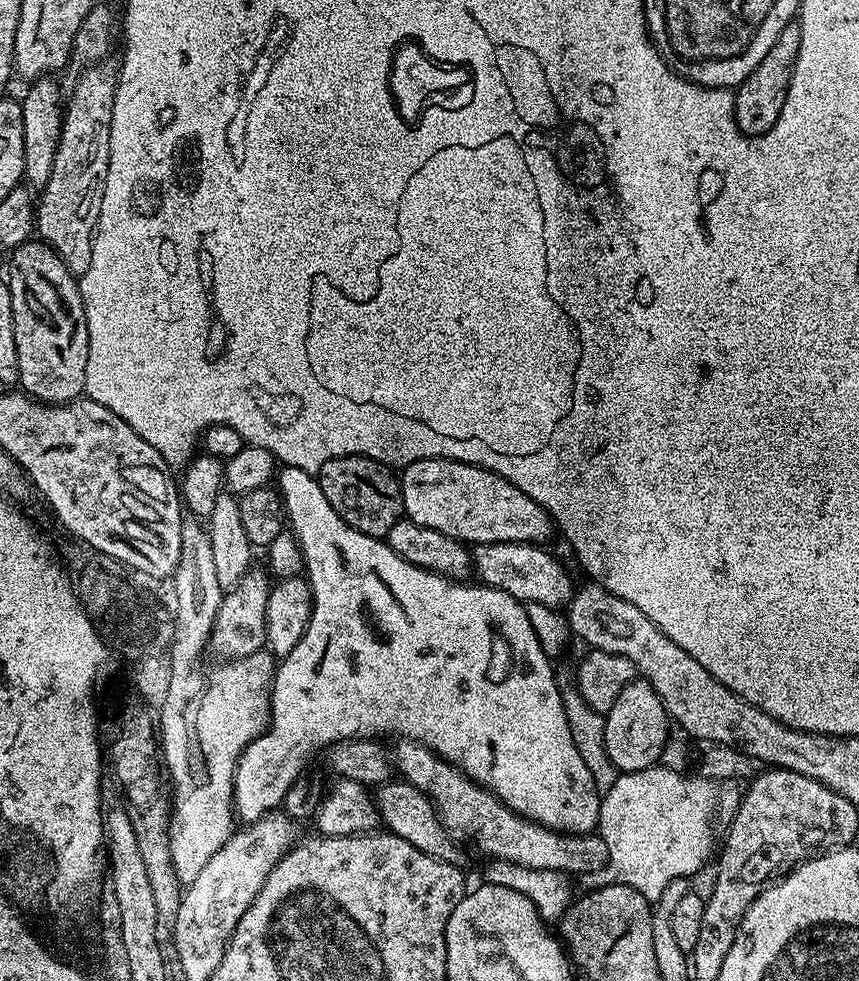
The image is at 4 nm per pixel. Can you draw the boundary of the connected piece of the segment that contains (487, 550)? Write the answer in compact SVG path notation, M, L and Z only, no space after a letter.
M478 544L471 549L472 567L483 583L510 594L524 604L541 603L550 609L560 610L571 600L574 583L571 574L544 550L538 544Z

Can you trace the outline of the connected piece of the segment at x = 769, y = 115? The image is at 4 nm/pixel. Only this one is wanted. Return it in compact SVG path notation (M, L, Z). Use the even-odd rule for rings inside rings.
M799 23L787 24L774 46L766 53L766 58L754 66L754 70L740 87L735 89L736 97L736 125L743 135L761 136L766 134L778 122L778 114L782 114L782 106L786 102L788 87L794 74L794 66L798 62L800 47L804 41L804 33Z

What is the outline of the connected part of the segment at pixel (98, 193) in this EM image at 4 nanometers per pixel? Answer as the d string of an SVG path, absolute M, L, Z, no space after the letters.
M112 58L101 60L77 76L80 77L72 88L72 97L69 100L67 97L64 108L58 154L54 154L50 178L38 196L34 228L39 239L53 248L72 275L79 278L90 266L92 236L96 233L98 214L102 210L118 64Z

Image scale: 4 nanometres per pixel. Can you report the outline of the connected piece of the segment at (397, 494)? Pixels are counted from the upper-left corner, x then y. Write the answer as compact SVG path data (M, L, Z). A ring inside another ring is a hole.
M339 456L320 467L318 479L322 494L326 494L326 502L334 506L351 528L362 534L387 537L390 526L404 516L400 482L397 473L387 464L379 464L365 456Z

